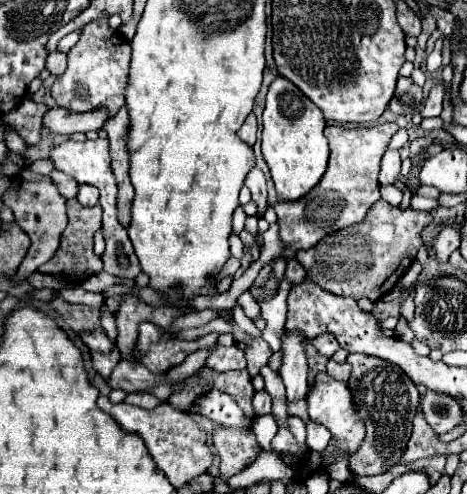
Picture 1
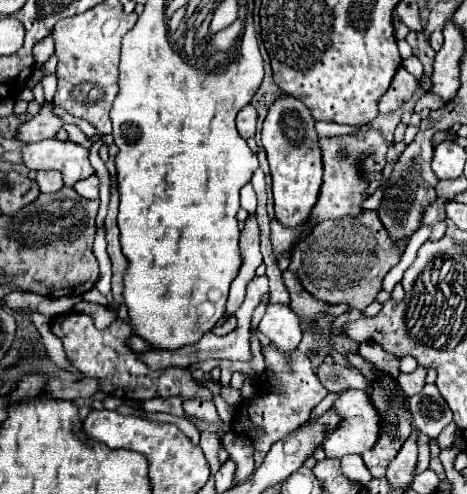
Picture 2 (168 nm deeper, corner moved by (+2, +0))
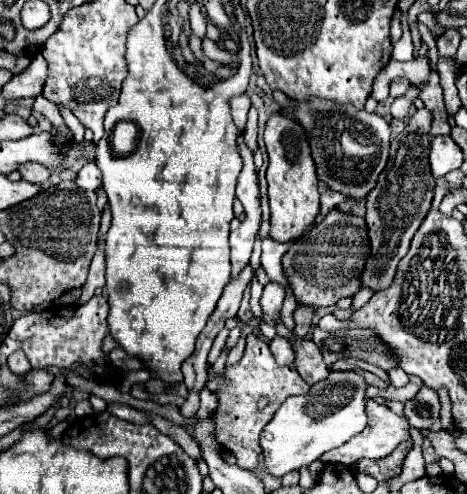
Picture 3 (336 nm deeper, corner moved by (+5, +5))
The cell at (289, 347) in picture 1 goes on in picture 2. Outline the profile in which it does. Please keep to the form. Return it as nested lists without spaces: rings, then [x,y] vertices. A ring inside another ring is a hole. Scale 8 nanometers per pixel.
[[[269,303],[259,323],[259,331],[281,351],[295,351],[301,341],[301,321],[287,305]]]

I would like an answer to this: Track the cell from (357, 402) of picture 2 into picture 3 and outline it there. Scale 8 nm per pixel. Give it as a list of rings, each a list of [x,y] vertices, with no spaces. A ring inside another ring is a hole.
[[[366,398],[366,414],[368,414],[368,420],[370,420],[370,422],[368,422],[368,426],[366,426],[358,436],[350,438],[346,444],[342,444],[342,446],[338,446],[338,448],[322,454],[322,460],[324,460],[326,464],[346,464],[346,466],[352,466],[352,464],[356,464],[360,458],[372,458],[372,460],[384,458],[384,456],[388,456],[400,442],[408,440],[408,436],[410,436],[410,434],[408,434],[408,422],[406,422],[404,418],[396,416],[388,406],[378,404],[376,400]]]

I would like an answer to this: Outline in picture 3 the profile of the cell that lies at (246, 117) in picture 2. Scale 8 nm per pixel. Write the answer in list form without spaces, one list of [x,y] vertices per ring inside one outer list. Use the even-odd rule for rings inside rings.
[[[246,94],[236,96],[236,98],[232,98],[230,106],[232,106],[232,118],[234,118],[234,124],[236,124],[236,128],[242,132],[244,126],[246,126],[248,110],[250,110],[250,98],[248,98]]]

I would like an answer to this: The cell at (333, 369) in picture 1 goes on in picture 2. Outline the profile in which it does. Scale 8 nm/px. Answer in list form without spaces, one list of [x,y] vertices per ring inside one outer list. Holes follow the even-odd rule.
[[[323,363],[317,369],[317,377],[327,391],[343,391],[343,389],[349,389],[349,387],[361,389],[361,391],[369,389],[367,379],[355,367],[341,367],[341,365],[335,365],[335,363],[333,365]]]

